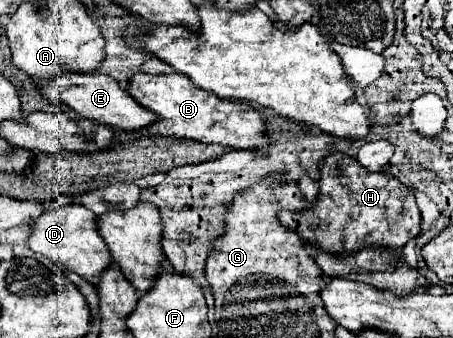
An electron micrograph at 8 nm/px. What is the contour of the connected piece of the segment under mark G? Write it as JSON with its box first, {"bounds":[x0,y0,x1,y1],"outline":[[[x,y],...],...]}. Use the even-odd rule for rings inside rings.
{"bounds":[206,180,322,300],"outline":[[[268,180],[252,186],[250,190],[236,196],[234,204],[228,208],[226,214],[226,234],[218,238],[216,250],[208,256],[206,262],[206,278],[214,300],[220,298],[222,290],[232,288],[234,282],[242,282],[250,276],[270,276],[282,278],[282,282],[296,282],[302,278],[314,278],[322,286],[322,270],[310,262],[310,254],[306,254],[306,246],[302,240],[286,230],[280,220],[280,210],[308,210],[310,202],[300,194],[296,184],[288,186],[272,186]]]}

